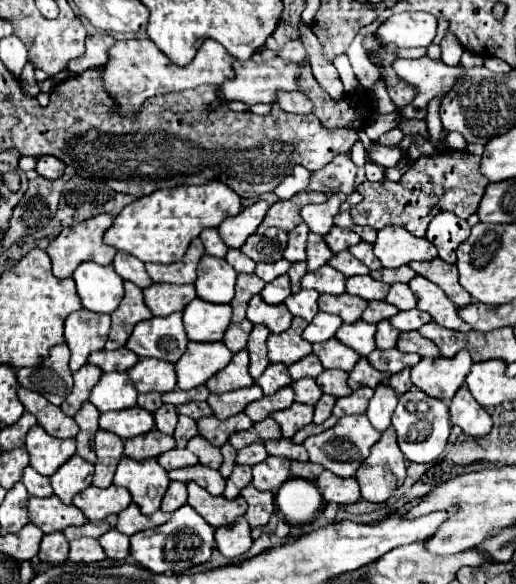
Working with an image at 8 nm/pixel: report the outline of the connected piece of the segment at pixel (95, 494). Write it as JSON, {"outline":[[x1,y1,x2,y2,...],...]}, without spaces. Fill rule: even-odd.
{"outline":[[90,486,74,498,74,506,80,508,88,520,104,520,108,514,120,514,128,504,132,504,132,496,120,486,108,486,104,490]]}

